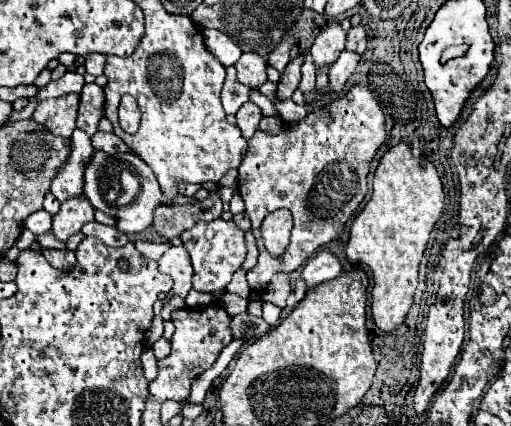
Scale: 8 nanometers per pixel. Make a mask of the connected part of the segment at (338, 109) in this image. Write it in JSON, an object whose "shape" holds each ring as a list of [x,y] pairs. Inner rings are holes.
{"shape":[[[360,84],[352,86],[340,98],[336,98],[330,106],[320,108],[320,110],[312,110],[302,122],[284,124],[280,134],[276,134],[276,136],[266,134],[262,130],[254,132],[254,136],[248,140],[248,158],[244,158],[244,162],[238,168],[238,174],[240,174],[238,176],[238,180],[240,180],[238,192],[246,204],[246,212],[252,220],[252,234],[254,234],[258,250],[260,250],[258,264],[252,270],[248,270],[250,290],[262,292],[276,274],[290,276],[320,246],[338,238],[344,224],[348,222],[348,218],[354,216],[354,212],[358,210],[360,202],[364,200],[364,196],[368,192],[366,178],[370,172],[370,164],[376,156],[376,150],[380,148],[380,144],[384,140],[386,140],[386,130],[384,130],[384,114],[380,110],[380,104],[368,92],[368,88],[364,88]],[[278,208],[288,208],[292,212],[292,218],[294,218],[290,244],[286,246],[286,250],[280,258],[272,256],[260,242],[260,224],[262,224],[264,216],[270,214],[272,210],[278,210]]]}

